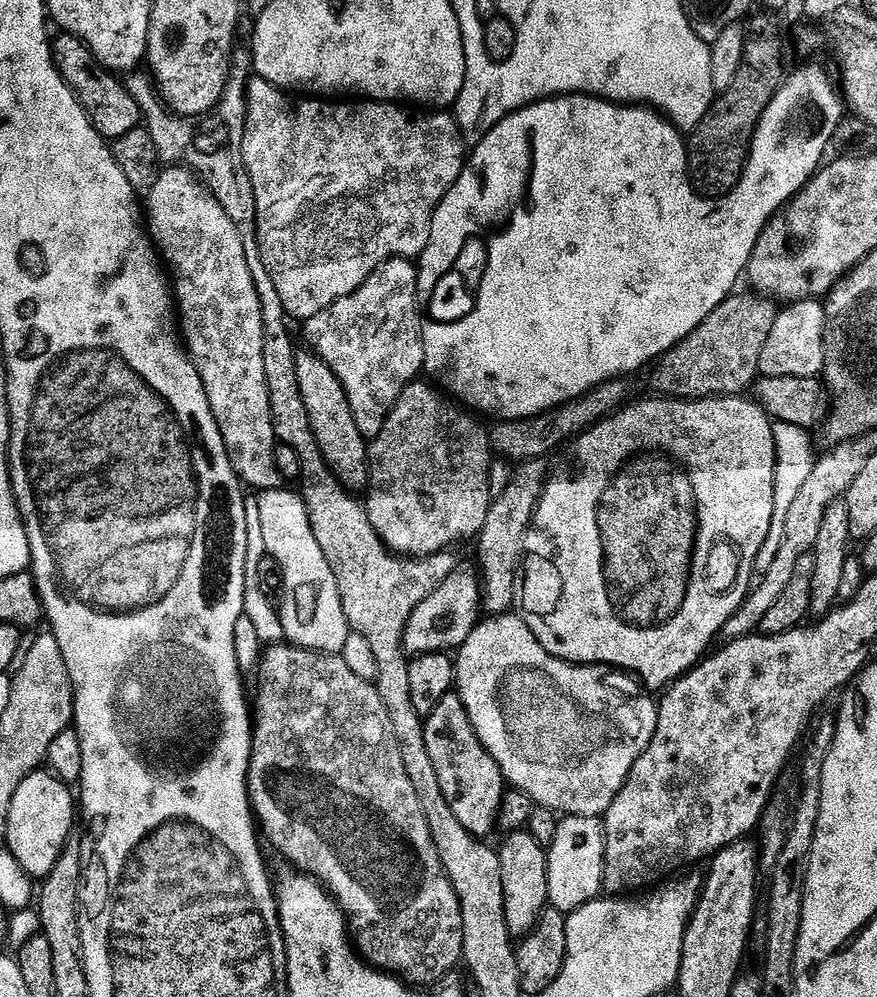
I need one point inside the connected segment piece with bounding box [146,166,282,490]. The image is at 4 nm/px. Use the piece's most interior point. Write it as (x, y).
(219, 312)

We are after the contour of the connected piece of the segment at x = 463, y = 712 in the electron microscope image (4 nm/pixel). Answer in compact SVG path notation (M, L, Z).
M449 694L431 708L424 720L424 737L426 738L426 754L430 754L430 762L434 766L434 774L438 774L438 786L442 786L442 794L454 812L454 818L462 822L466 831L477 838L487 837L487 832L497 827L497 816L506 793L506 781L495 756L484 749L474 726L468 717L466 706L458 694Z

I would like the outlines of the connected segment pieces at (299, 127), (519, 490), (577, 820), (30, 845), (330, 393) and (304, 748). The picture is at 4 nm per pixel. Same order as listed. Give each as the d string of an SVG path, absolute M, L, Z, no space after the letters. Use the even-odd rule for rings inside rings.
M259 78L249 79L248 82L248 117L246 118L246 134L244 135L244 165L248 171L250 182L254 186L254 198L256 199L256 241L260 244L260 257L266 266L266 270L270 274L270 278L274 278L274 286L278 290L278 298L282 298L284 303L284 311L293 321L300 320L299 322L306 322L310 318L314 318L314 314L322 314L322 310L326 310L334 302L338 302L338 298L346 298L354 290L358 290L364 285L364 277L366 275L366 267L360 260L356 260L359 256L364 256L376 244L377 261L383 262L393 258L416 258L424 251L428 245L430 238L430 230L432 229L432 216L436 213L436 208L442 202L444 195L454 186L454 182L460 176L460 172L464 169L466 163L466 145L464 136L460 132L460 128L456 125L455 115L448 110L416 110L420 112L407 112L407 107L401 106L396 102L381 102L371 98L361 99L361 104L327 104L327 99L324 98L300 98L300 101L295 104L291 100L287 91L281 90L276 85L270 83L269 80L262 80Z
M544 460L523 461L513 471L512 481L501 497L493 499L486 514L486 522L478 537L480 543L480 568L482 577L482 608L488 614L504 614L513 607L518 596L518 573L524 559L524 538L534 523L540 495L550 475Z
M565 815L557 823L554 842L548 853L548 903L562 913L571 914L577 908L597 899L604 888L604 825L594 816Z
M51 771L32 772L26 782L18 786L18 794L14 794L14 802L10 806L7 851L12 853L28 876L49 876L74 831L72 819L75 816L78 816L78 808L74 803L73 789Z
M300 350L296 353L296 373L298 374L298 386L302 390L302 402L308 411L312 433L316 439L316 445L328 463L328 469L338 477L340 483L349 490L361 490L369 487L368 483L368 445L369 441L358 430L358 422L352 413L352 407L348 401L346 390L340 379L332 373L330 366L311 350Z
M287 642L273 643L271 647L267 649L261 655L258 661L258 673L260 672L260 681L256 684L256 706L254 702L254 731L252 733L252 761L248 764L248 775L252 777L255 781L256 779L262 780L261 791L264 791L265 794L273 800L273 803L280 807L281 812L284 815L289 815L289 819L293 819L295 824L301 824L301 827L306 830L306 834L302 834L302 844L296 844L292 842L292 832L290 832L290 846L284 846L282 851L279 852L279 855L283 859L288 859L290 863L293 864L295 871L297 873L311 876L320 881L324 885L325 889L329 893L337 894L336 892L348 892L348 905L345 903L343 905L342 911L347 917L346 923L350 929L351 939L354 941L354 947L361 957L371 967L388 973L388 960L436 960L440 965L447 966L456 966L456 963L459 965L461 963L462 957L464 955L464 931L462 930L462 914L460 913L460 903L458 898L454 894L452 889L452 884L448 881L448 875L444 873L444 867L441 866L436 861L439 861L440 855L438 850L434 846L432 841L432 835L430 834L430 826L426 822L426 814L422 810L422 802L418 802L418 794L414 794L414 785L410 783L410 778L406 774L406 766L402 762L402 754L400 753L400 743L398 738L394 734L394 726L390 722L390 714L386 710L386 706L382 702L382 698L378 694L375 683L370 680L363 680L358 678L358 674L354 674L354 670L350 670L350 666L346 666L343 655L340 654L329 654L327 652L310 652L307 648L297 648L294 644L289 644ZM424 860L432 860L432 865L424 864Z

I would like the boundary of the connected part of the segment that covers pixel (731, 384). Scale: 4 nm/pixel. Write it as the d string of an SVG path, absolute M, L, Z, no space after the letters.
M733 294L723 300L685 340L659 357L652 376L657 393L677 400L706 400L744 394L757 383L762 346L770 338L778 308L771 299L749 295Z

